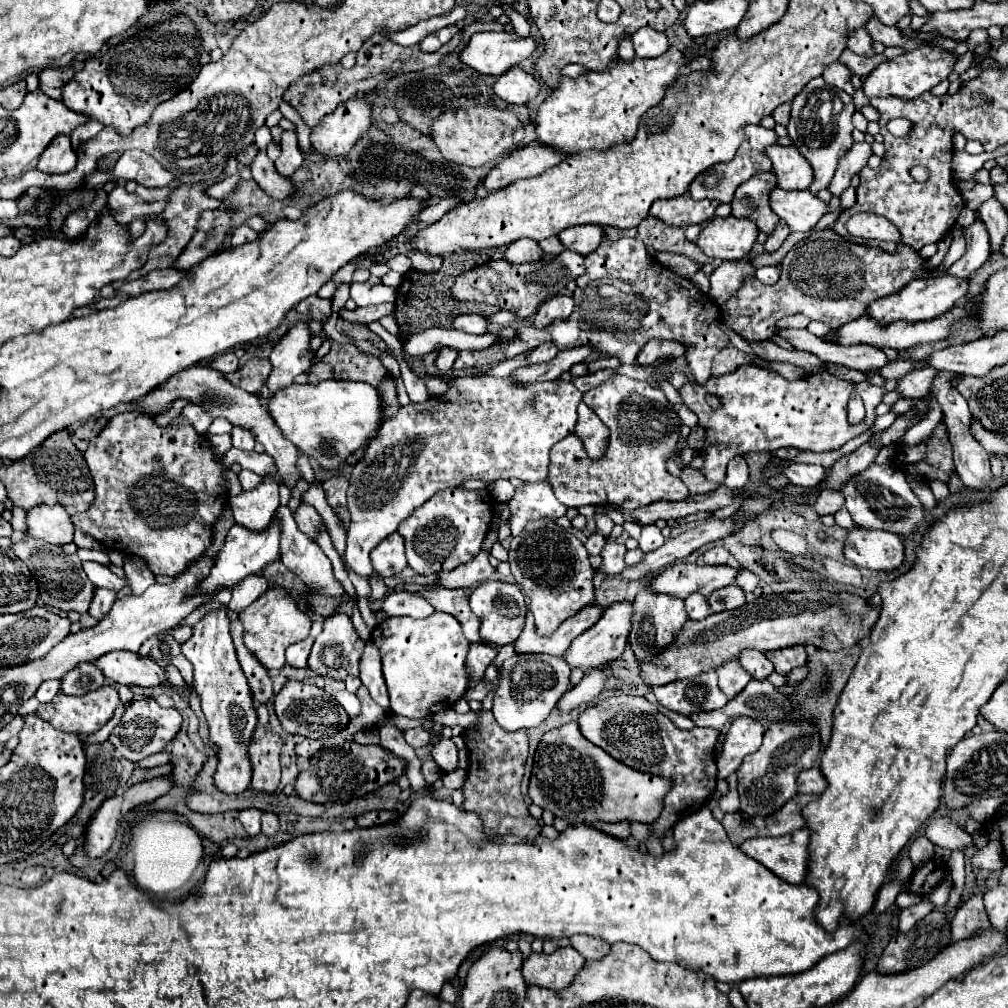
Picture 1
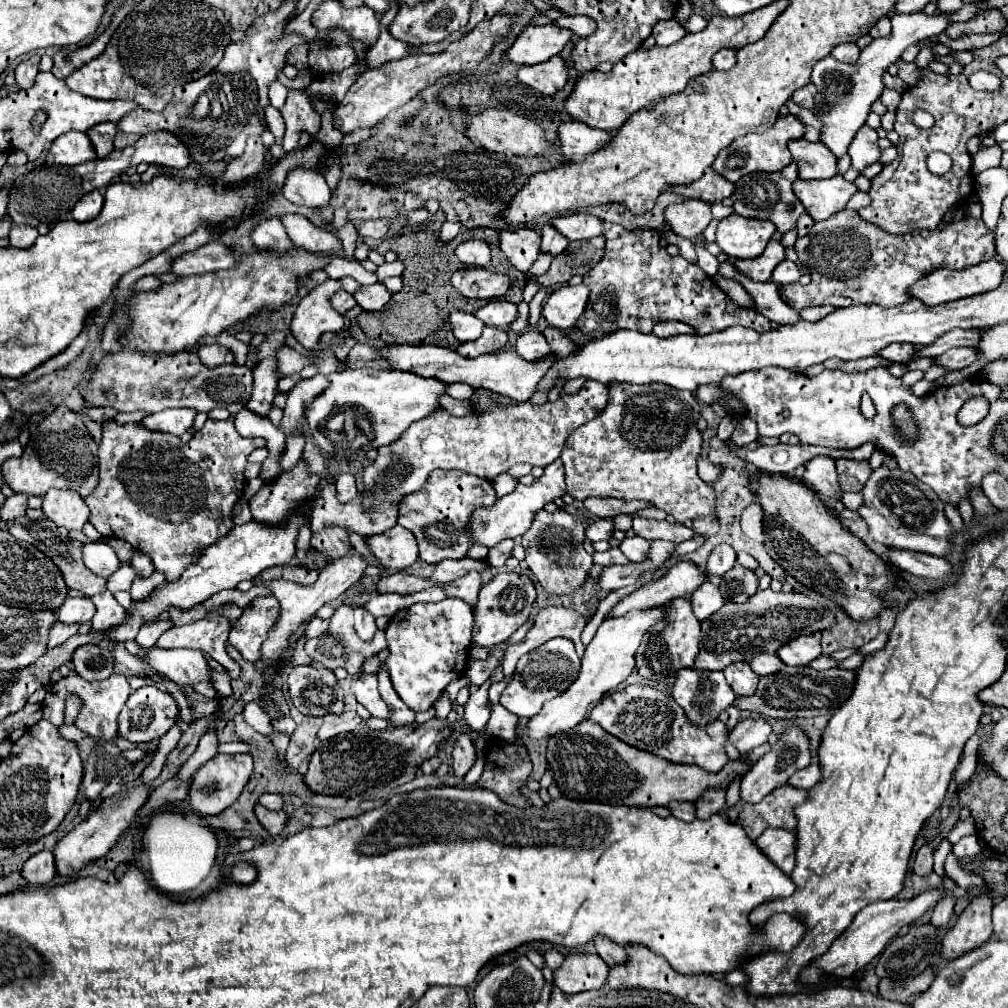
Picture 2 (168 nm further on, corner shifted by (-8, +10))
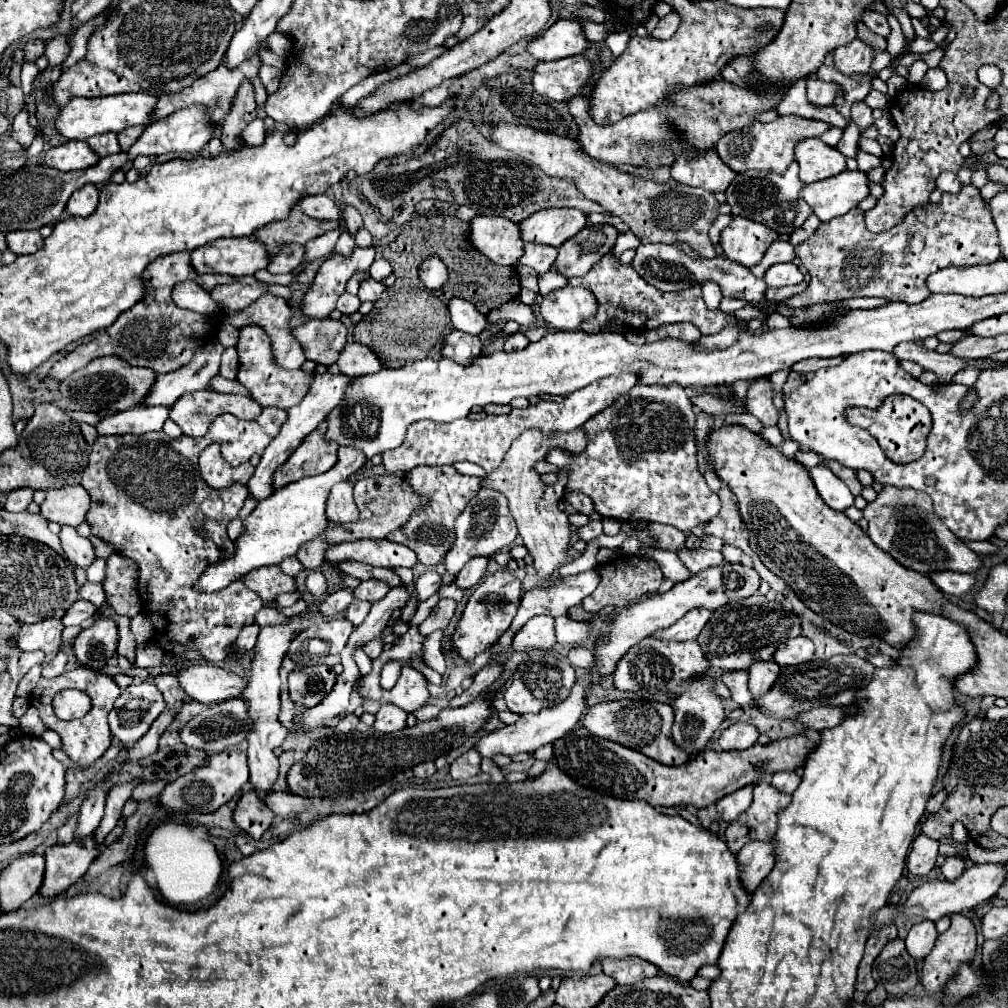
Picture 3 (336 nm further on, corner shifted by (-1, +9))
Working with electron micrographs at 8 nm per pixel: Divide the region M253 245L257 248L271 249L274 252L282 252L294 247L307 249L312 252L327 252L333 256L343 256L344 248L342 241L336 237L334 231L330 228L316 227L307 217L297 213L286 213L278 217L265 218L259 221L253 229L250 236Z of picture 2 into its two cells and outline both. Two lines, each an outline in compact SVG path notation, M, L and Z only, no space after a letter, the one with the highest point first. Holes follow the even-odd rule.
M297 213L280 215L280 221L296 248L312 252L327 252L333 256L344 255L342 241L336 237L331 228L326 230L316 227L307 217Z
M272 216L259 221L251 229L250 238L255 247L271 249L274 252L282 252L295 247L278 217Z

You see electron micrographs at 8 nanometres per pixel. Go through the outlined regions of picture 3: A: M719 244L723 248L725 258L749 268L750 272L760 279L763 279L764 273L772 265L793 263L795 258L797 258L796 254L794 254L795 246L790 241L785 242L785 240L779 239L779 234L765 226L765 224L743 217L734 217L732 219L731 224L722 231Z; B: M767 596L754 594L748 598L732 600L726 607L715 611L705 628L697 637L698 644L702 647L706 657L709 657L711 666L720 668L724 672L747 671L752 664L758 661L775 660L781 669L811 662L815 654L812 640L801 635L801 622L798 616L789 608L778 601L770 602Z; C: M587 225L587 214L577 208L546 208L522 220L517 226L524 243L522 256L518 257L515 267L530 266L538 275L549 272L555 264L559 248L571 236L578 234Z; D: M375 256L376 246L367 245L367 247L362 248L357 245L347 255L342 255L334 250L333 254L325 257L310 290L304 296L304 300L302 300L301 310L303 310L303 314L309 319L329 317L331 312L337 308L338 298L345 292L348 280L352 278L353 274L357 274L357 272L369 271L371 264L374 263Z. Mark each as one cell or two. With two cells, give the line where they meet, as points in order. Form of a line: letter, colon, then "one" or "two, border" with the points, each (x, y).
A: two, border (779, 239), (776, 239), (767, 248), (763, 256), (749, 269)
B: two, border (800, 635), (798, 634), (785, 641), (772, 654), (773, 658)
C: two, border (524, 243), (541, 243), (558, 249)
D: one

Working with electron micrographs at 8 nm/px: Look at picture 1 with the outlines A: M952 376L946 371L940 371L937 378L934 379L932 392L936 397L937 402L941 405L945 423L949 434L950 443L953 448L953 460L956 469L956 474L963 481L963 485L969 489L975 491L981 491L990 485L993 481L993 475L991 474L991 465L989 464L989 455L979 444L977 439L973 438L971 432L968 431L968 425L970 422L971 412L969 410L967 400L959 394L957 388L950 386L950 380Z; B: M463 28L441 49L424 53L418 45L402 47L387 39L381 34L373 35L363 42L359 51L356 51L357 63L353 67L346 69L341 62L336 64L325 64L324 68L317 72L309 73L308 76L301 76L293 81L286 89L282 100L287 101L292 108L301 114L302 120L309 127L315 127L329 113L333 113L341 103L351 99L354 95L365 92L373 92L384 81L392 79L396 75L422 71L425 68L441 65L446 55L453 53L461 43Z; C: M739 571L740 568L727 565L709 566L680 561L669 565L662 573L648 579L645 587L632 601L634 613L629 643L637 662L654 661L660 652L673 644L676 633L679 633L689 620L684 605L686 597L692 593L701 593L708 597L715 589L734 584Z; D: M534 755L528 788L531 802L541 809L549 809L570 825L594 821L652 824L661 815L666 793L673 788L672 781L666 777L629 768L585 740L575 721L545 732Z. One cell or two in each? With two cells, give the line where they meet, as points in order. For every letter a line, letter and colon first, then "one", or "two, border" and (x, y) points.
A: one
B: one
C: two, border (648, 580), (648, 588), (651, 592), (665, 593), (684, 599)
D: one

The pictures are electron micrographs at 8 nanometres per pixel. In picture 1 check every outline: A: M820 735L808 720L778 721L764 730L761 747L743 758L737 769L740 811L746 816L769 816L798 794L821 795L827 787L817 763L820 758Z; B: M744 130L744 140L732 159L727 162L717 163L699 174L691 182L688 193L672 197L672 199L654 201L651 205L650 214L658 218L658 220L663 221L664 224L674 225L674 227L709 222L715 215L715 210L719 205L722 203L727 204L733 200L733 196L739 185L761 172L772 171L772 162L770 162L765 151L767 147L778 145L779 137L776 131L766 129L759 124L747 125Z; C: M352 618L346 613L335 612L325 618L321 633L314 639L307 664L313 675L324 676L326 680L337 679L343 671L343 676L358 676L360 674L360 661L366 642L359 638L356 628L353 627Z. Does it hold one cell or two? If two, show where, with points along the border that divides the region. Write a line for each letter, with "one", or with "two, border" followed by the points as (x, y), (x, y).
A: two, border (816, 765), (805, 768), (796, 777), (798, 793)
B: two, border (689, 192), (696, 199), (713, 198), (721, 203)
C: one

